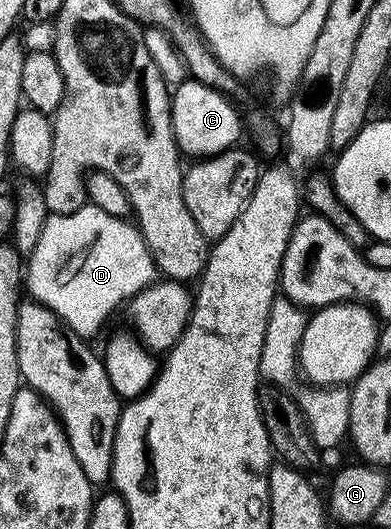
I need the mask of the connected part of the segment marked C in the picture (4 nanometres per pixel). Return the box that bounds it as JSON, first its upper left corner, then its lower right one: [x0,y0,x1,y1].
[169,78,243,156]

